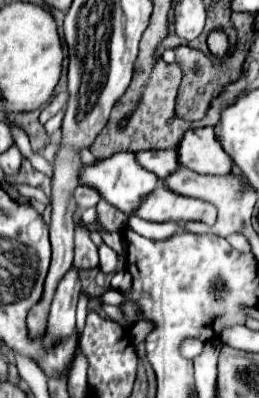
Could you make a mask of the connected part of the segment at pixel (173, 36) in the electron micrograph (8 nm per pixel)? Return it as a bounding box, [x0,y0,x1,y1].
[157,19,182,57]

